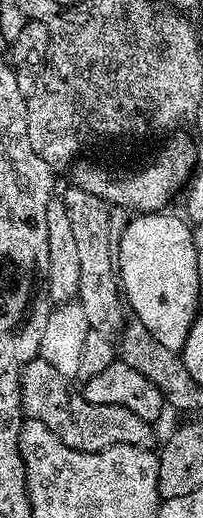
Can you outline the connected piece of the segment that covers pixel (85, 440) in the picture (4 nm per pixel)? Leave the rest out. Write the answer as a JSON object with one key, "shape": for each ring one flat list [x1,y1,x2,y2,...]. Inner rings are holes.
{"shape":[[40,356,22,369,22,407,31,421,44,423,68,447,85,453,99,453,113,445,135,445,141,449,154,449,154,428,151,422,132,415,128,407,88,403,77,388,73,389,71,378,65,377,56,367]]}

